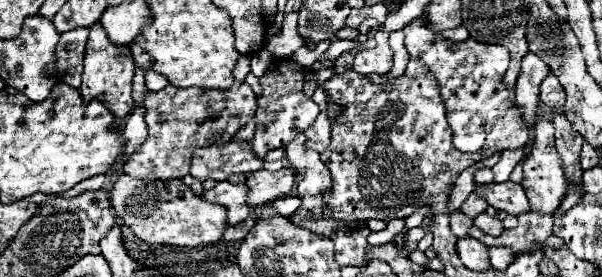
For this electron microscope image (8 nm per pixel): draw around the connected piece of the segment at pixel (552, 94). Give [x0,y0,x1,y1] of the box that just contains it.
[540,74,566,110]

